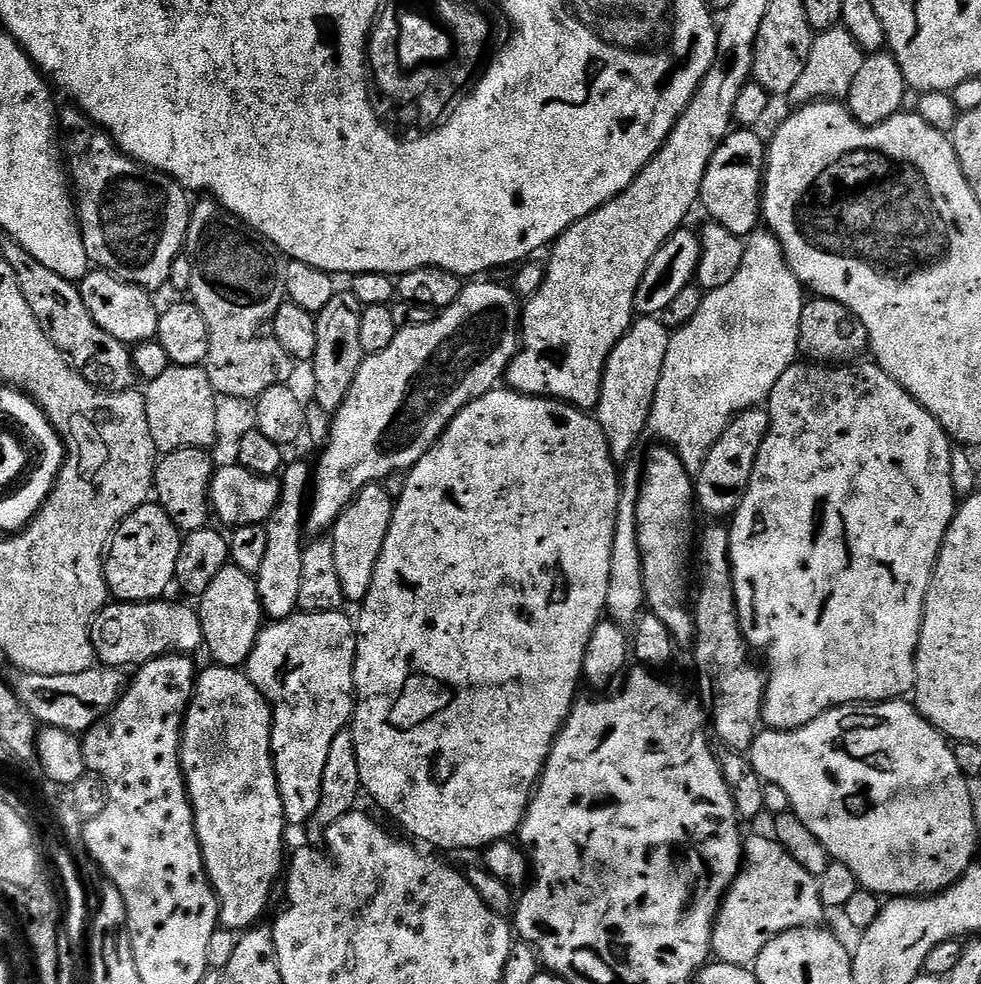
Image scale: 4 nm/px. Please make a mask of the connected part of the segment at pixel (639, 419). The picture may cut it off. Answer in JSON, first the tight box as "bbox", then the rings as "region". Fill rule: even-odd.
{"bbox":[596,317,671,466],"region":[[[657,317],[635,319],[627,334],[616,344],[604,368],[603,390],[596,407],[596,417],[610,446],[612,460],[620,466],[624,465],[642,432],[648,428],[658,378],[661,377],[671,336],[669,329],[666,330],[661,322]]]}

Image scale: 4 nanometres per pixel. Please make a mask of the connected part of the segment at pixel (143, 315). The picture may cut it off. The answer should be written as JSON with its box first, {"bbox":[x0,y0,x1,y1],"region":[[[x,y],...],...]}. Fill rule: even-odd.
{"bbox":[79,270,161,346],"region":[[[103,270],[89,271],[79,281],[79,289],[86,309],[94,318],[94,322],[112,334],[118,342],[127,346],[137,346],[157,339],[161,309],[156,309],[152,301],[153,293],[147,288],[139,288],[133,284],[122,282],[118,277]]]}

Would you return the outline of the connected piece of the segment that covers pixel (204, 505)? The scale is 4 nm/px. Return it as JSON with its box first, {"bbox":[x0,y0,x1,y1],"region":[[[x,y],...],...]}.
{"bbox":[153,448,214,534],"region":[[[179,448],[165,453],[157,461],[153,480],[155,499],[166,510],[166,514],[170,515],[176,528],[184,534],[209,527],[210,517],[213,515],[210,497],[214,463],[208,455],[202,448]]]}

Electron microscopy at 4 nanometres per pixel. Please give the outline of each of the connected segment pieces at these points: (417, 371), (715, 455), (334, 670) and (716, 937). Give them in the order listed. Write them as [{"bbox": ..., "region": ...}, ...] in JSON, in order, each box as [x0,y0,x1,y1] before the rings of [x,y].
[{"bbox":[306,282,522,534],"region":[[[468,282],[461,287],[458,298],[448,308],[443,309],[439,314],[433,315],[430,322],[425,324],[409,323],[409,328],[401,327],[397,331],[394,342],[386,346],[373,356],[365,356],[358,374],[348,391],[348,397],[342,402],[342,406],[331,417],[332,429],[328,432],[328,445],[324,448],[324,453],[320,456],[320,461],[314,464],[314,491],[310,496],[310,507],[306,512],[306,528],[309,533],[324,534],[331,529],[332,525],[352,503],[354,497],[365,488],[367,484],[383,482],[394,471],[411,470],[416,463],[432,448],[436,439],[448,428],[459,412],[472,400],[491,392],[505,379],[510,362],[520,350],[520,326],[522,323],[522,304],[515,291],[511,287],[503,288],[500,284],[476,284],[480,282]]]},{"bbox":[695,407,770,517],"region":[[[763,407],[748,408],[740,412],[728,423],[724,433],[714,442],[702,462],[702,470],[695,473],[696,502],[699,511],[708,516],[731,517],[736,507],[742,502],[744,491],[754,470],[758,450],[770,430],[770,418]]]},{"bbox":[246,610,356,825],"region":[[[344,610],[328,612],[297,611],[284,620],[274,620],[265,623],[260,629],[254,650],[250,654],[246,665],[246,675],[254,682],[254,686],[268,699],[272,707],[272,760],[276,763],[276,781],[280,784],[280,797],[284,807],[284,818],[289,825],[305,824],[311,821],[318,810],[322,778],[326,770],[326,758],[330,758],[330,746],[334,746],[341,739],[340,731],[349,727],[353,711],[356,706],[356,683],[354,682],[354,666],[356,665],[356,626],[353,617],[348,617]]]},{"bbox":[712,835,826,965],"region":[[[771,835],[751,836],[744,841],[744,862],[736,881],[720,901],[720,913],[712,927],[712,950],[722,964],[755,965],[758,954],[778,934],[795,928],[825,923],[826,909],[817,877],[798,866],[794,858]]]}]

